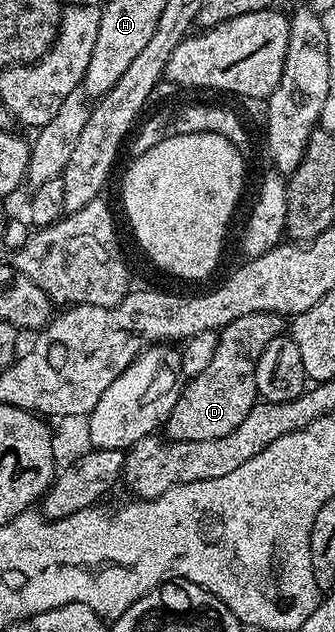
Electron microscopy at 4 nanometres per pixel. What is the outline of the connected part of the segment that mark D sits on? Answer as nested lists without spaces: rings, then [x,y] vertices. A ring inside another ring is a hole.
[[[251,313],[242,319],[234,319],[234,323],[219,330],[218,347],[214,351],[214,359],[210,359],[210,367],[202,371],[202,375],[187,378],[180,390],[178,403],[174,403],[174,411],[170,411],[167,421],[162,426],[162,433],[170,441],[205,441],[206,439],[222,439],[222,435],[230,435],[250,415],[250,411],[258,404],[256,392],[256,368],[258,359],[262,359],[262,351],[275,337],[285,332],[286,321],[275,313]]]

